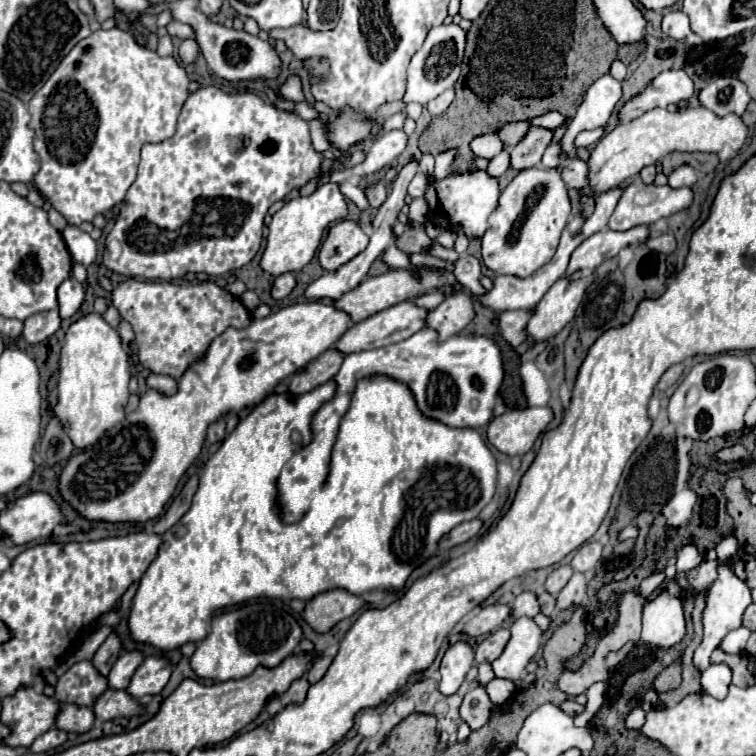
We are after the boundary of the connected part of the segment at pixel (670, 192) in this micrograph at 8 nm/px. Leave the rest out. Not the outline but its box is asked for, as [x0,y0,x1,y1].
[608,181,692,231]

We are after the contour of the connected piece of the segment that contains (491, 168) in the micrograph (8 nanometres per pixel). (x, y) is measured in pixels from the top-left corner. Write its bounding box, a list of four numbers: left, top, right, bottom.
[486,147,510,177]

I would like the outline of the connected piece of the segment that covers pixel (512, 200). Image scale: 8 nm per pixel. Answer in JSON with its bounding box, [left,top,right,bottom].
[482,167,570,277]

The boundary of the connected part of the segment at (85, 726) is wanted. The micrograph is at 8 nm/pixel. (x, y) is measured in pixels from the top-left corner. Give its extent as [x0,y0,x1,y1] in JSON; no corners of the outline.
[56,703,94,733]

